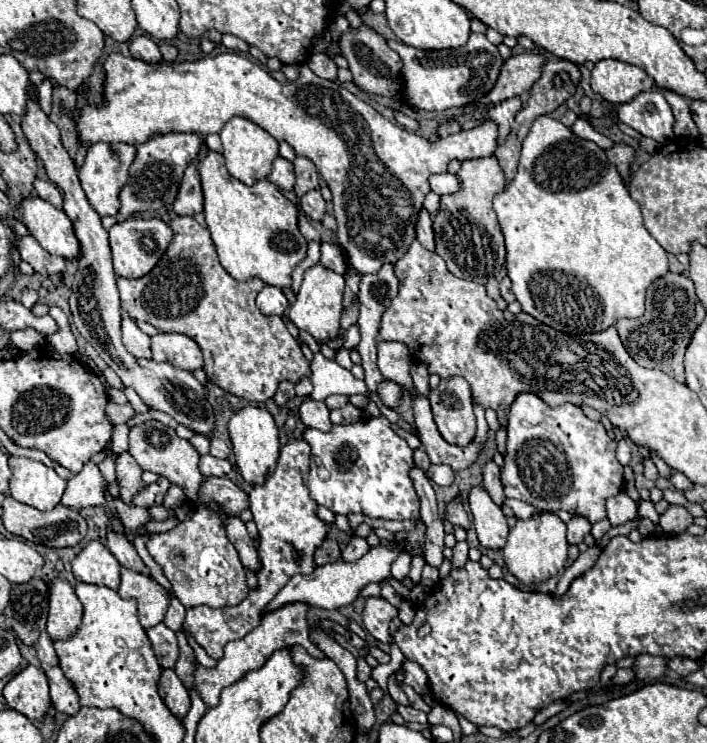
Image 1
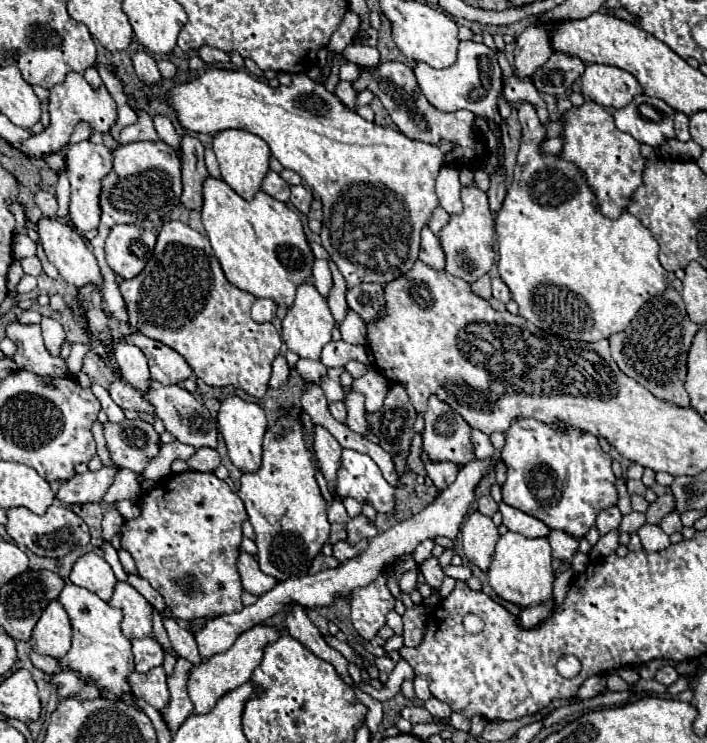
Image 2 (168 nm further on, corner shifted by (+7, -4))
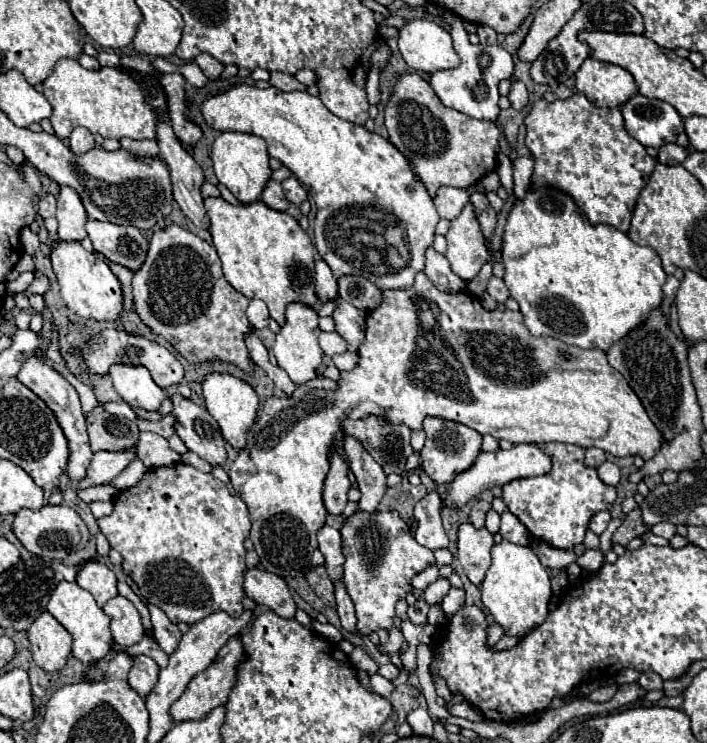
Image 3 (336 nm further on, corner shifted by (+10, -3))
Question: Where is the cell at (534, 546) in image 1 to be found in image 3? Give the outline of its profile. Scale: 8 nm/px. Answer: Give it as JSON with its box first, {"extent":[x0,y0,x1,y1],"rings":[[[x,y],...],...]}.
{"extent":[480,540,552,636],"rings":[[[502,540],[492,548],[492,566],[480,586],[482,608],[492,614],[506,636],[526,636],[540,626],[548,616],[548,600],[552,596],[550,576],[528,546],[518,546]]]}

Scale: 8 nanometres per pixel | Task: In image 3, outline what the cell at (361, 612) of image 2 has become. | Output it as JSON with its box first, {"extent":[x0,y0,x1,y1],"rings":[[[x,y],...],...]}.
{"extent":[340,510,434,636],"rings":[[[356,510],[344,520],[340,534],[344,554],[342,582],[356,608],[358,632],[368,636],[382,628],[390,630],[394,626],[396,602],[414,590],[412,578],[434,564],[434,554],[414,540],[410,526],[394,510]]]}

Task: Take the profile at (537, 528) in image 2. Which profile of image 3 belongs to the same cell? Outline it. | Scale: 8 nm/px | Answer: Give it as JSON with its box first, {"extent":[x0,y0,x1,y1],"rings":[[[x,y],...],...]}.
{"extent":[500,512,530,546],"rings":[[[504,512],[502,514],[502,526],[500,526],[500,534],[504,540],[518,544],[518,546],[528,546],[530,544],[530,534],[524,528],[524,524],[512,514],[512,512]]]}

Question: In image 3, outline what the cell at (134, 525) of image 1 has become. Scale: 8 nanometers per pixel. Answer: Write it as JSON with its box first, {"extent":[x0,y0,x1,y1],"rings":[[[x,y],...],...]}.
{"extent":[170,638,244,722],"rings":[[[230,638],[220,650],[218,650],[218,656],[216,660],[200,674],[196,674],[188,686],[186,686],[186,692],[170,706],[170,716],[174,722],[184,722],[184,720],[202,720],[206,718],[216,706],[222,706],[226,704],[228,700],[228,694],[236,682],[236,666],[244,660],[244,648],[242,648],[242,642],[238,638]]]}

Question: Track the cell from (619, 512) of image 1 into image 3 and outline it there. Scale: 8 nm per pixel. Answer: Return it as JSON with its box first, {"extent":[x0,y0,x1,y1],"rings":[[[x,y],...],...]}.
{"extent":[588,510,610,536],"rings":[[[604,510],[604,512],[598,512],[598,514],[594,514],[594,516],[592,516],[592,520],[590,520],[590,526],[588,526],[588,528],[590,528],[594,534],[598,534],[598,536],[600,536],[600,534],[602,534],[602,530],[608,526],[608,522],[610,522],[610,512],[606,512],[606,510]]]}

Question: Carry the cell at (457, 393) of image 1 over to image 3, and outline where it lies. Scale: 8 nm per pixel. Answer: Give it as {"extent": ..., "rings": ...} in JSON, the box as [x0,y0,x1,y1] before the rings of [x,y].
{"extent":[422,418,482,484],"rings":[[[426,418],[424,420],[424,430],[426,430],[426,444],[422,448],[422,466],[426,474],[436,482],[436,484],[450,484],[456,474],[468,470],[476,456],[480,454],[482,446],[482,436],[458,422],[448,422],[442,418]]]}

